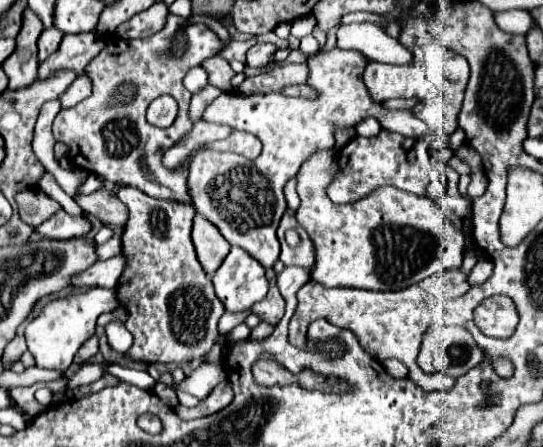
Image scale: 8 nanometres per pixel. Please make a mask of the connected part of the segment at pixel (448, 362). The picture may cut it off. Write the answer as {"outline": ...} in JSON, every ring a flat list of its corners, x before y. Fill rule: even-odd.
{"outline":[[449,325,437,327,423,337,417,363,425,373,441,371,457,379,485,359,487,355,477,347,465,327]]}

